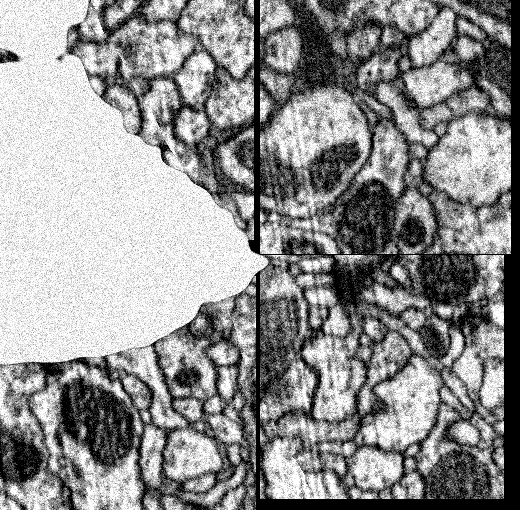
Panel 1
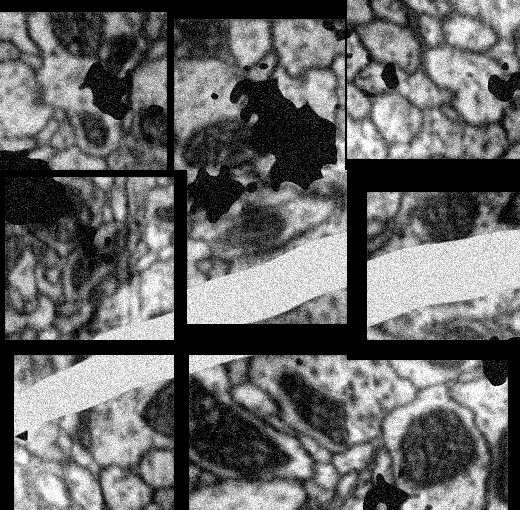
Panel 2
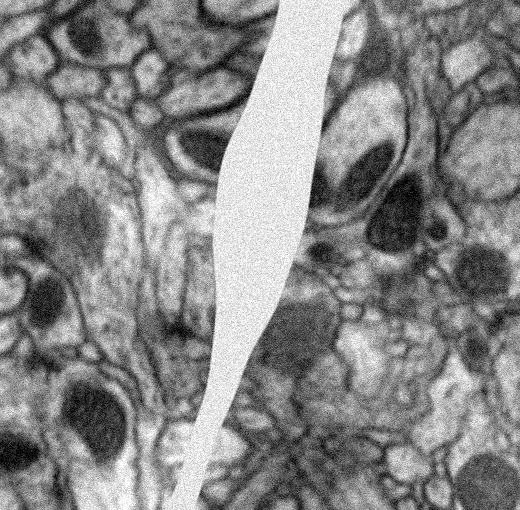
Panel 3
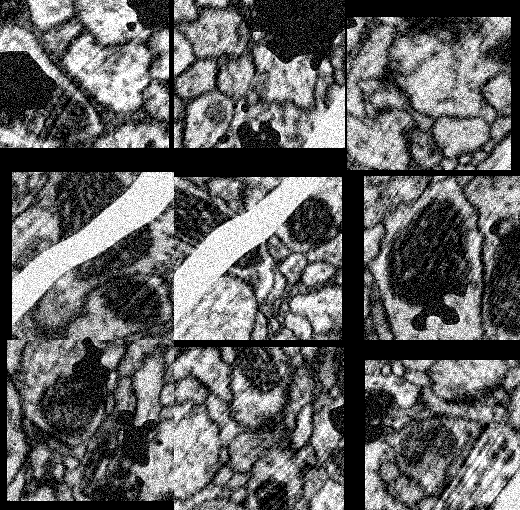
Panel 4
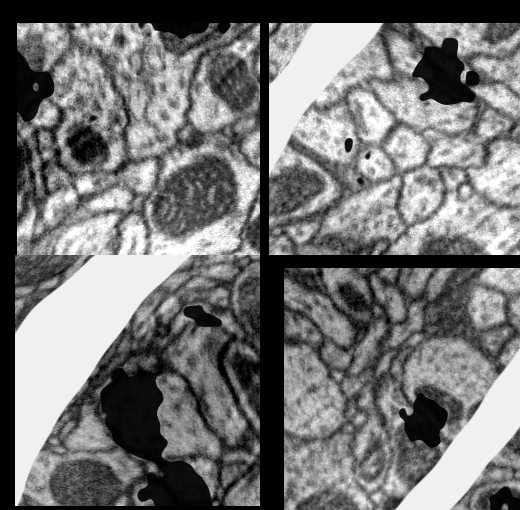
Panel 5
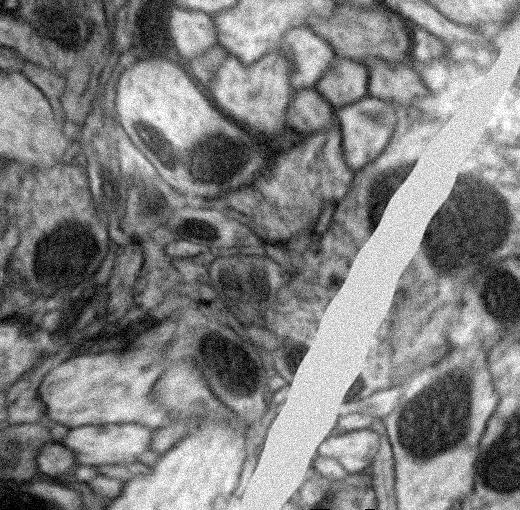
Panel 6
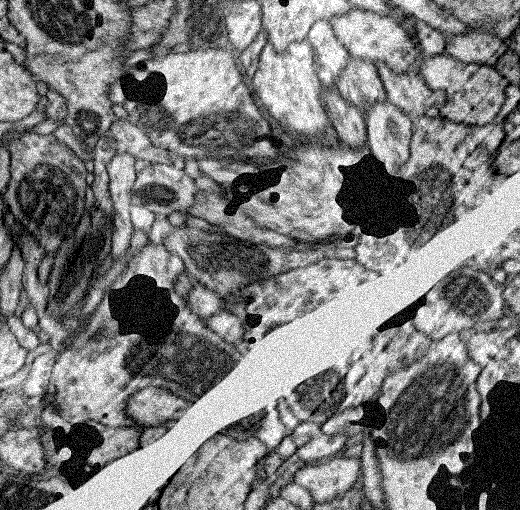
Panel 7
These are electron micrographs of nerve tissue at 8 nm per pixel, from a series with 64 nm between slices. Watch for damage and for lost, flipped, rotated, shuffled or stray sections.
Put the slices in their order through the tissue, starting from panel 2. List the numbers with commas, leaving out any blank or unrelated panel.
2, 7, 4, 6, 5, 1, 3

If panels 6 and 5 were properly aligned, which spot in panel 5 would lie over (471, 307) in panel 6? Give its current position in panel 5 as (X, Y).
(199, 89)

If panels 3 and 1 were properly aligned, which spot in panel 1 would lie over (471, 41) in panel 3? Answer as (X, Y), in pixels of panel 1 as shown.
(436, 66)

